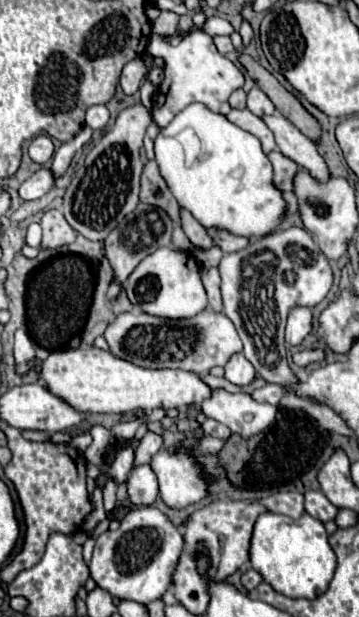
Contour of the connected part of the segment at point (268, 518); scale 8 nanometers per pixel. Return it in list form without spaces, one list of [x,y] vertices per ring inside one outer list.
[[[262,513],[254,525],[250,541],[250,565],[278,593],[292,599],[316,599],[330,585],[336,555],[328,543],[324,525],[308,513],[300,519],[290,519],[278,513]]]

